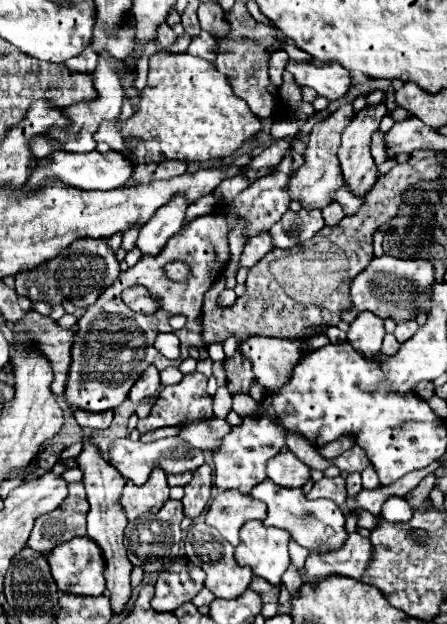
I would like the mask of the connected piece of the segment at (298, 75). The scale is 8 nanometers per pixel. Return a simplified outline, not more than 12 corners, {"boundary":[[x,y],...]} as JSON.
{"boundary":[[316,60],[286,70],[300,86],[340,100],[352,86],[340,64]]}

